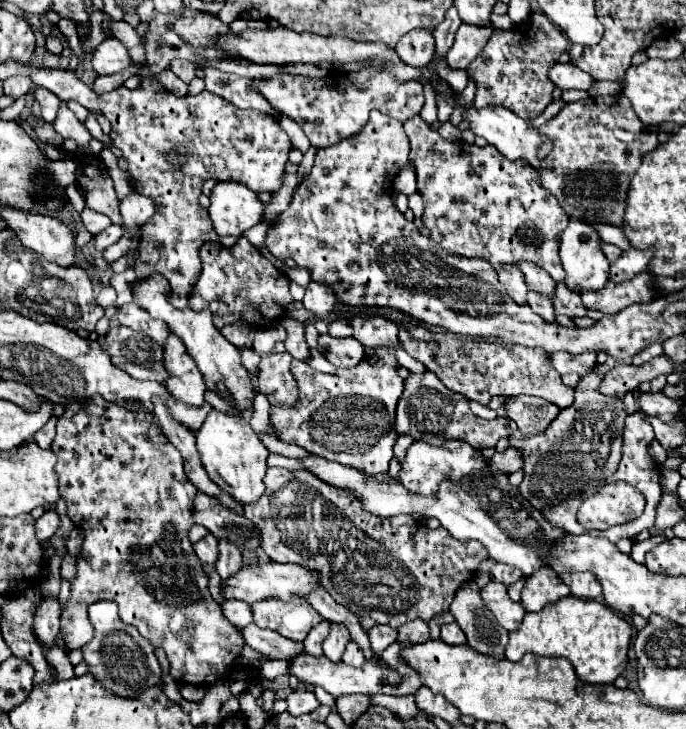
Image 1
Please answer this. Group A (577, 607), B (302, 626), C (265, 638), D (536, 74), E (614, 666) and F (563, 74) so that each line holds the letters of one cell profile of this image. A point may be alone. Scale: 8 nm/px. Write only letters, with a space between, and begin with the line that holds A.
A E
B
C
D
F

